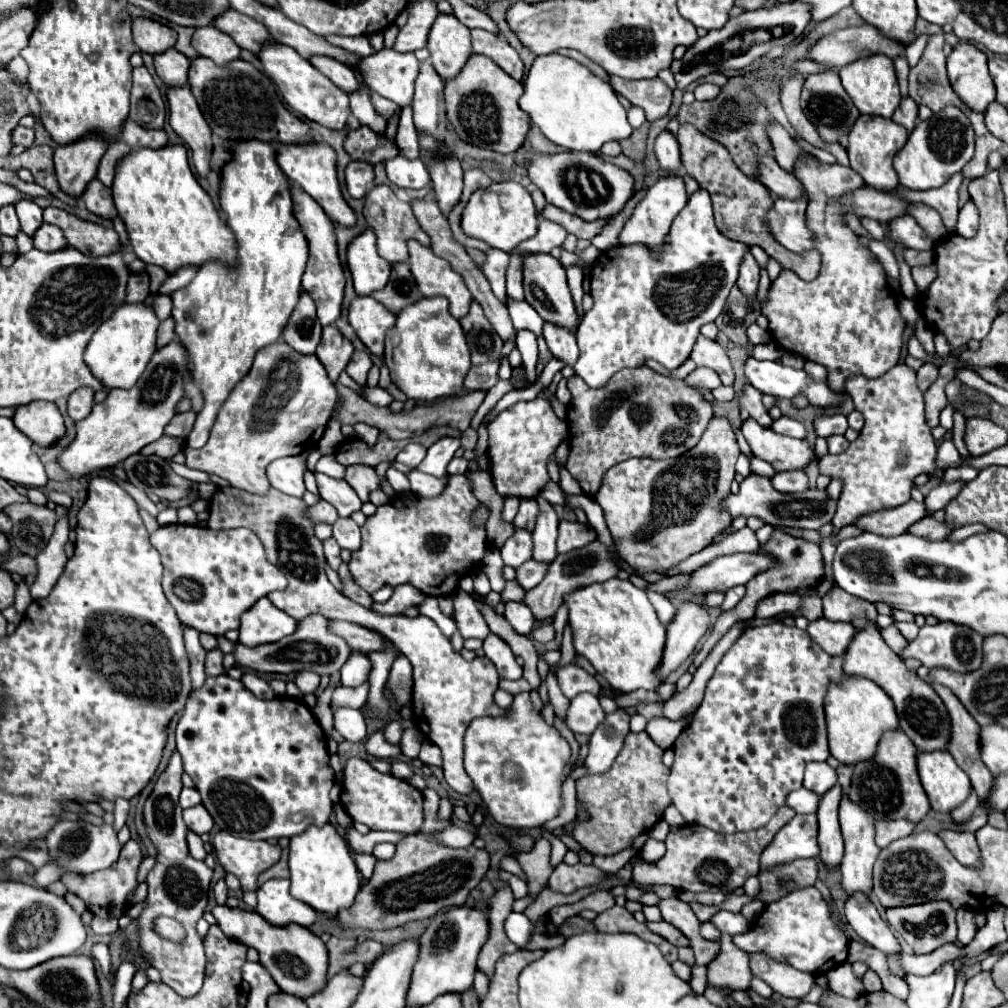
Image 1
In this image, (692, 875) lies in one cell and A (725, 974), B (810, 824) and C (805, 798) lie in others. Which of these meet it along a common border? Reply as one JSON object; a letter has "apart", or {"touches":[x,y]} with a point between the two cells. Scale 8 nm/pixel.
{"A":"apart","B":{"touches":[771,839]},"C":{"touches":[791,808]}}

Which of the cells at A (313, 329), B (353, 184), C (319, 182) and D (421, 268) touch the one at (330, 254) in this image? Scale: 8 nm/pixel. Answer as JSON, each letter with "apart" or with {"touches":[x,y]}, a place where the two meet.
{"A":{"touches":[315,307]},"B":"apart","C":{"touches":[315,202]},"D":"apart"}

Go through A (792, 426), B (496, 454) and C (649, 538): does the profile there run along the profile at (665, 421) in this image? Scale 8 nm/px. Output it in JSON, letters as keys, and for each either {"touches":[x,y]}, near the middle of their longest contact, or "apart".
{"A":"apart","B":{"touches":[567,428]},"C":{"touches":[642,457]}}

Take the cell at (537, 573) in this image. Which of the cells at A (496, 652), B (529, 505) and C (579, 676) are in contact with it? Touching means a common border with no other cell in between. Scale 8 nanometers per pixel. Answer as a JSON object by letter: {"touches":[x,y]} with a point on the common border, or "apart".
{"A":"apart","B":"apart","C":"apart"}

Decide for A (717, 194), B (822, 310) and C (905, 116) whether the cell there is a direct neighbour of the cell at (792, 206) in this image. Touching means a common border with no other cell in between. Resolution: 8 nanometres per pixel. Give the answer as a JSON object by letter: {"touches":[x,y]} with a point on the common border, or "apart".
{"A":{"touches":[774,236]},"B":{"touches":[806,224]},"C":"apart"}

